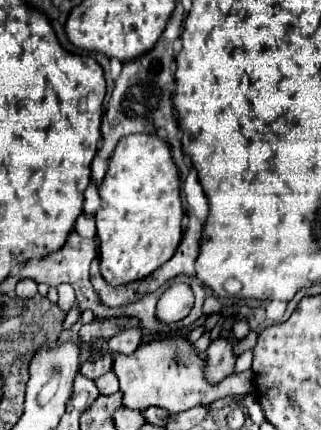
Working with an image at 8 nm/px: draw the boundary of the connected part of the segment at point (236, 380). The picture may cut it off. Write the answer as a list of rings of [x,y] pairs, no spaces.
[[[156,334],[150,342],[142,342],[132,354],[114,354],[114,374],[120,380],[120,392],[124,394],[124,406],[144,412],[150,406],[166,408],[172,414],[190,410],[194,406],[210,404],[226,396],[244,396],[254,392],[254,374],[240,372],[230,374],[218,384],[206,380],[206,358],[196,352],[188,334]]]

